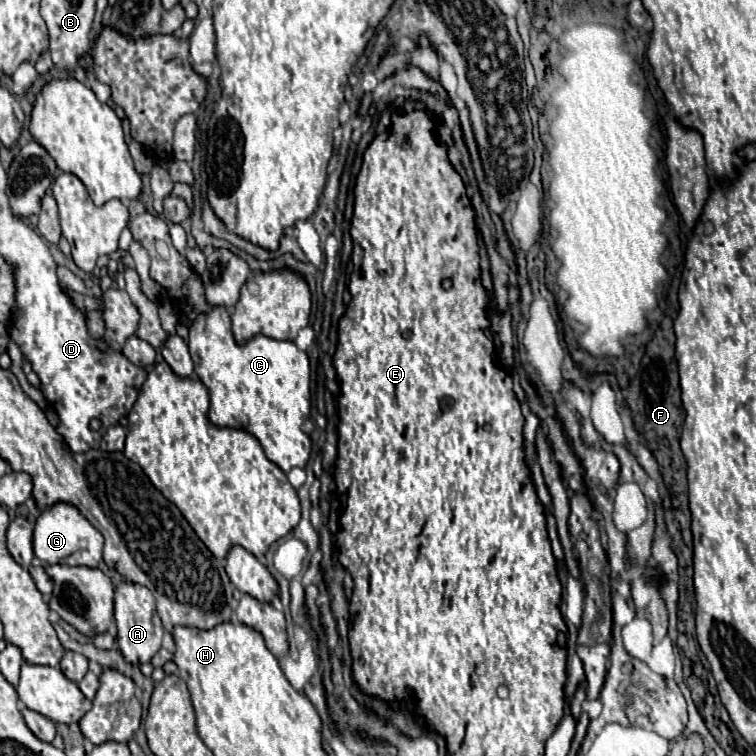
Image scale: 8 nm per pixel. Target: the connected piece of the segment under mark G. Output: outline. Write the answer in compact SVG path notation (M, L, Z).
M55 504L53 508L41 512L33 530L33 554L45 566L65 564L65 566L87 566L97 568L103 552L103 536L97 528L91 526L87 518L79 514L79 510L71 504Z

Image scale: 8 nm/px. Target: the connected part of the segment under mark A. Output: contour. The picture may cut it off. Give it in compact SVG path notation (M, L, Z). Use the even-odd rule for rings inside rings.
M121 582L115 588L115 626L117 626L117 638L115 638L117 646L129 664L135 666L147 664L159 652L163 640L163 626L155 610L153 594L147 588L129 582Z

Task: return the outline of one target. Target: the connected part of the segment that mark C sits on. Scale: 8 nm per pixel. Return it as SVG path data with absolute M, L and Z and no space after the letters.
M211 308L207 316L199 316L189 330L189 352L195 362L195 374L209 390L211 406L209 420L217 426L243 428L259 440L265 456L277 464L285 474L293 468L305 468L311 454L311 440L301 430L303 422L309 418L309 358L289 340L273 340L257 334L249 344L237 346L231 334L231 318L225 308Z

